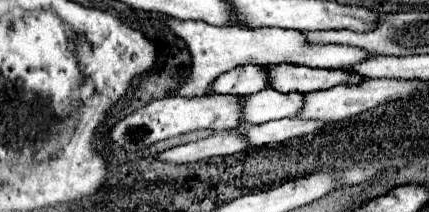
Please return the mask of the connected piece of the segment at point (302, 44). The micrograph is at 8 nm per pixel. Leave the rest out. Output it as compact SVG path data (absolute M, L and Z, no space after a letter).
M166 18L166 24L176 32L176 36L180 36L192 54L192 72L188 76L188 80L182 84L182 88L178 90L178 96L202 96L206 94L206 88L216 80L216 76L220 76L222 72L228 72L230 68L238 68L242 64L282 64L282 62L258 62L258 60L308 60L308 62L290 62L290 64L306 64L310 68L352 68L358 62L366 60L366 58L374 58L370 56L370 52L362 52L362 48L354 48L354 46L344 46L344 44L310 44L310 40L306 40L306 36L302 32L296 30L282 30L282 28L218 28L218 26L210 26L206 22L192 22L192 20L174 20L174 18Z

